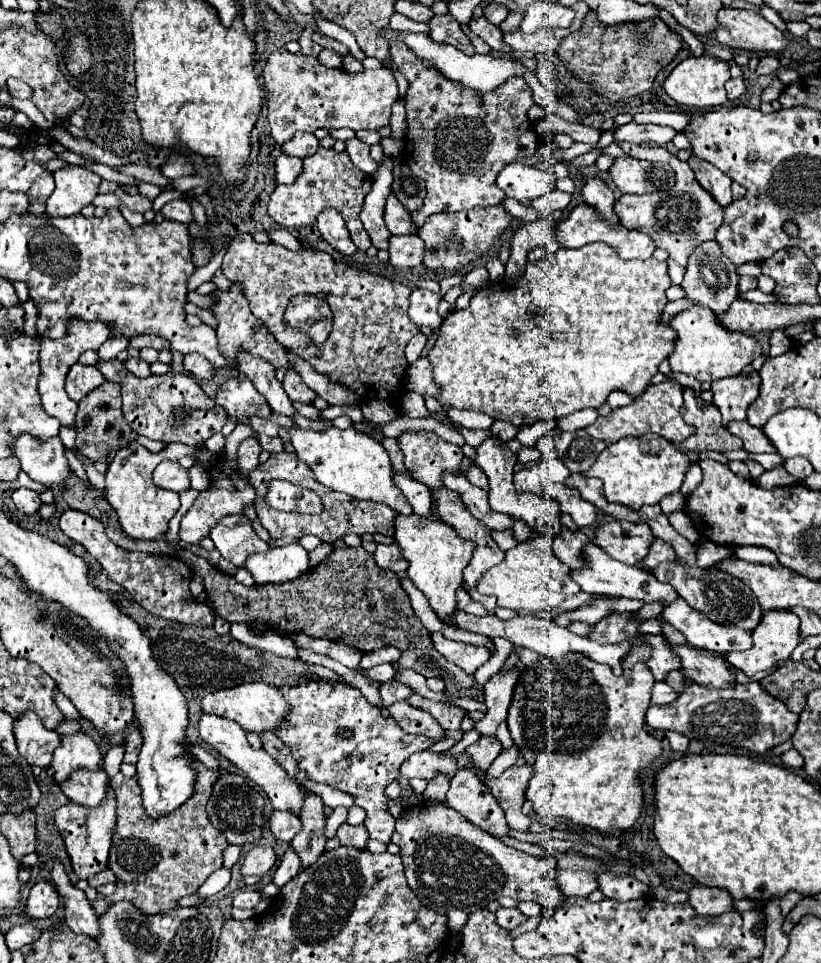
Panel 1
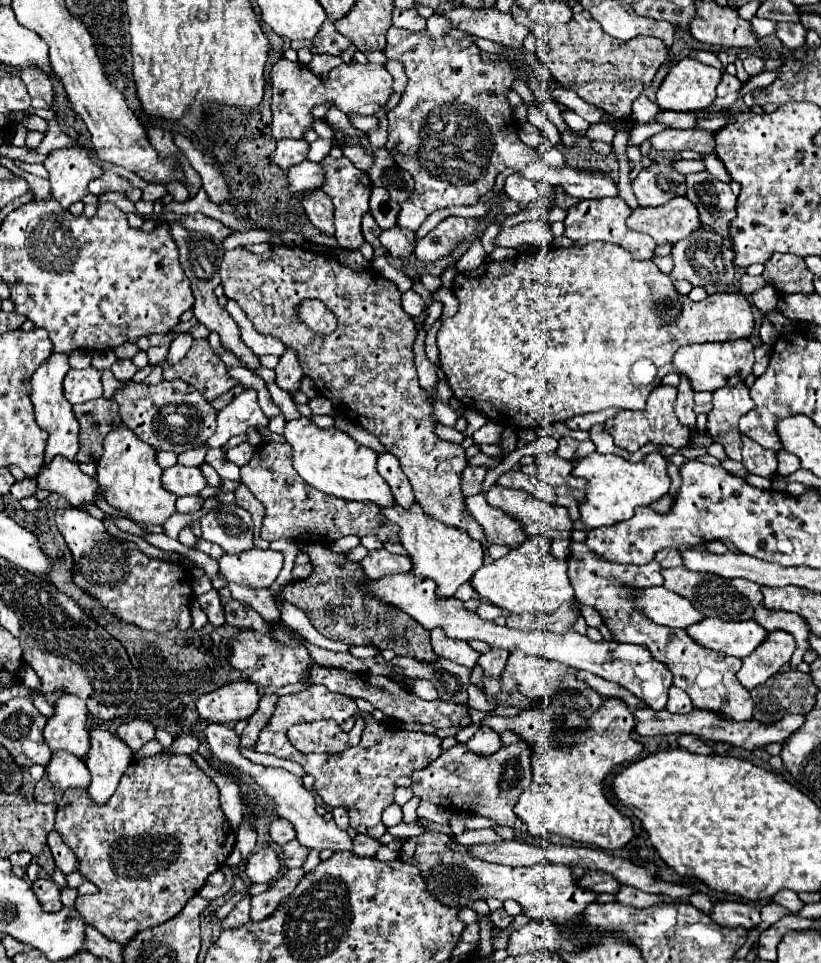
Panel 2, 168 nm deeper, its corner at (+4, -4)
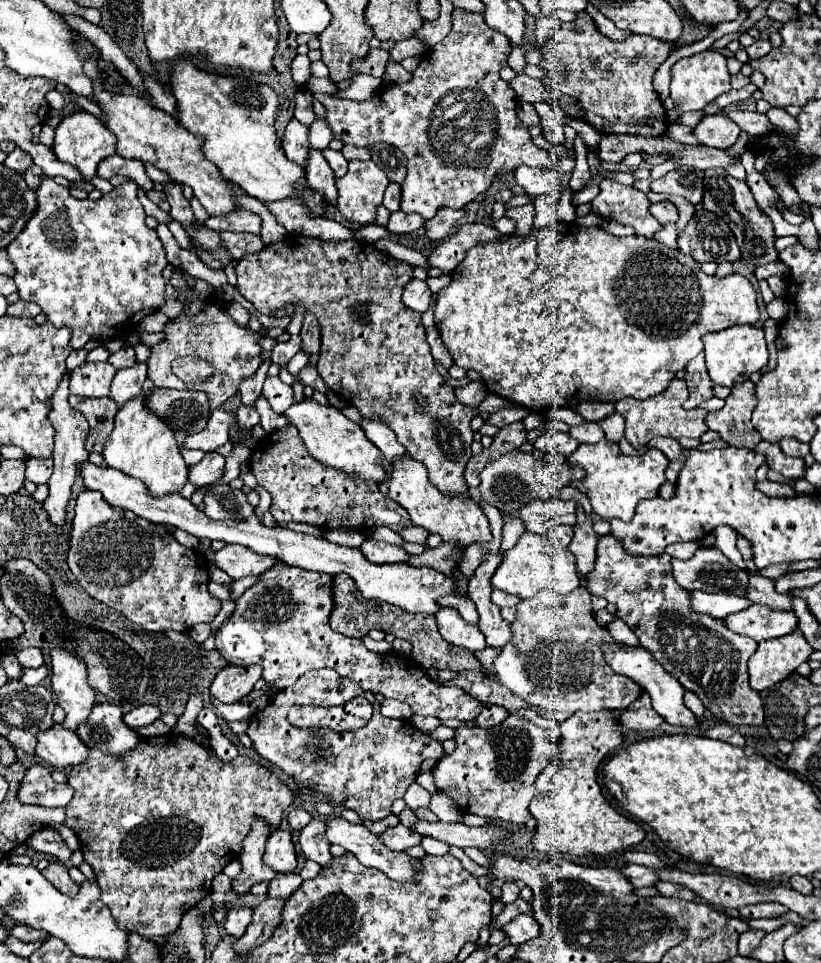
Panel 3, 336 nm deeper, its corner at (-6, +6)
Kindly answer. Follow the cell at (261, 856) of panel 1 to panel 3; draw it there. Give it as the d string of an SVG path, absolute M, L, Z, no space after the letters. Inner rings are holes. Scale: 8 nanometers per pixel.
M275 830L267 840L263 862L275 872L293 872L297 868L297 854L291 842L291 832Z

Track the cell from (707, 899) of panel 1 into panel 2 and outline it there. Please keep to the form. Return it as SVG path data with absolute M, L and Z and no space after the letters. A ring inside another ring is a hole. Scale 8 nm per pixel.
M717 902L713 906L711 920L717 922L719 926L727 926L727 928L743 926L745 930L751 930L761 922L759 910L741 902Z

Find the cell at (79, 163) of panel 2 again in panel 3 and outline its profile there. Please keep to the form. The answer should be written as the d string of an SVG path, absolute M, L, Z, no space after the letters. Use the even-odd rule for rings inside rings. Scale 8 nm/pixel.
M75 112L71 116L65 116L57 126L53 152L61 162L75 166L83 176L83 180L89 182L95 176L99 162L115 154L115 136L111 136L111 132L103 128L103 122L99 118L91 116L89 112Z

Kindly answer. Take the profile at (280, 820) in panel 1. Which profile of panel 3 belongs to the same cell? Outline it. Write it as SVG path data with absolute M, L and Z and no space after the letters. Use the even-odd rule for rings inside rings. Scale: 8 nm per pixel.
M293 808L289 812L289 816L287 816L287 822L289 822L291 830L295 830L295 832L301 830L303 826L307 826L311 820L313 820L313 816L307 810L303 810L303 808Z

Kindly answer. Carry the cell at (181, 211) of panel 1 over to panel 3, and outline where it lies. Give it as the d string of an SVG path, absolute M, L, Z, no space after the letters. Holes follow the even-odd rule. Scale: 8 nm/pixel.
M233 210L229 214L221 214L221 216L211 216L205 220L205 224L209 228L215 230L231 230L231 232L253 232L259 234L261 228L261 218L253 212L247 210Z

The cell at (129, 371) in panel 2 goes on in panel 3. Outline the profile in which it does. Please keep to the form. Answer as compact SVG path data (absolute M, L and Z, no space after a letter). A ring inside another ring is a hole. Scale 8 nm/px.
M123 346L119 352L113 352L109 356L109 362L115 366L115 368L131 368L137 364L135 360L135 350L131 346Z

